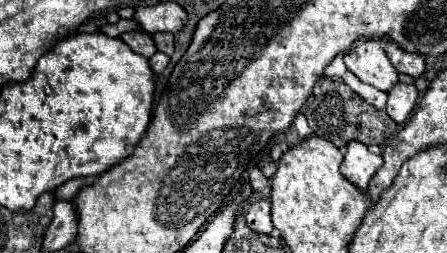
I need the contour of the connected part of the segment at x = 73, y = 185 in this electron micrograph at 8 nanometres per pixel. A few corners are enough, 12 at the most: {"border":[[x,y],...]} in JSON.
{"border":[[76,178],[56,188],[56,200],[72,200],[80,188],[84,178]]}

